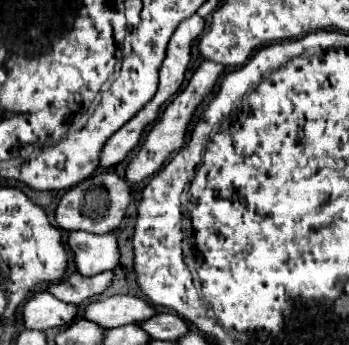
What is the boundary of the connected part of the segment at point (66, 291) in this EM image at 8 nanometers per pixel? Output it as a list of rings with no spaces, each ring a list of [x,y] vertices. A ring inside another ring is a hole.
[[[74,272],[72,276],[62,278],[56,284],[48,284],[46,290],[52,296],[56,296],[58,300],[78,306],[78,304],[102,294],[110,286],[110,280],[112,280],[112,272],[102,272],[92,278],[84,278],[78,272]]]

